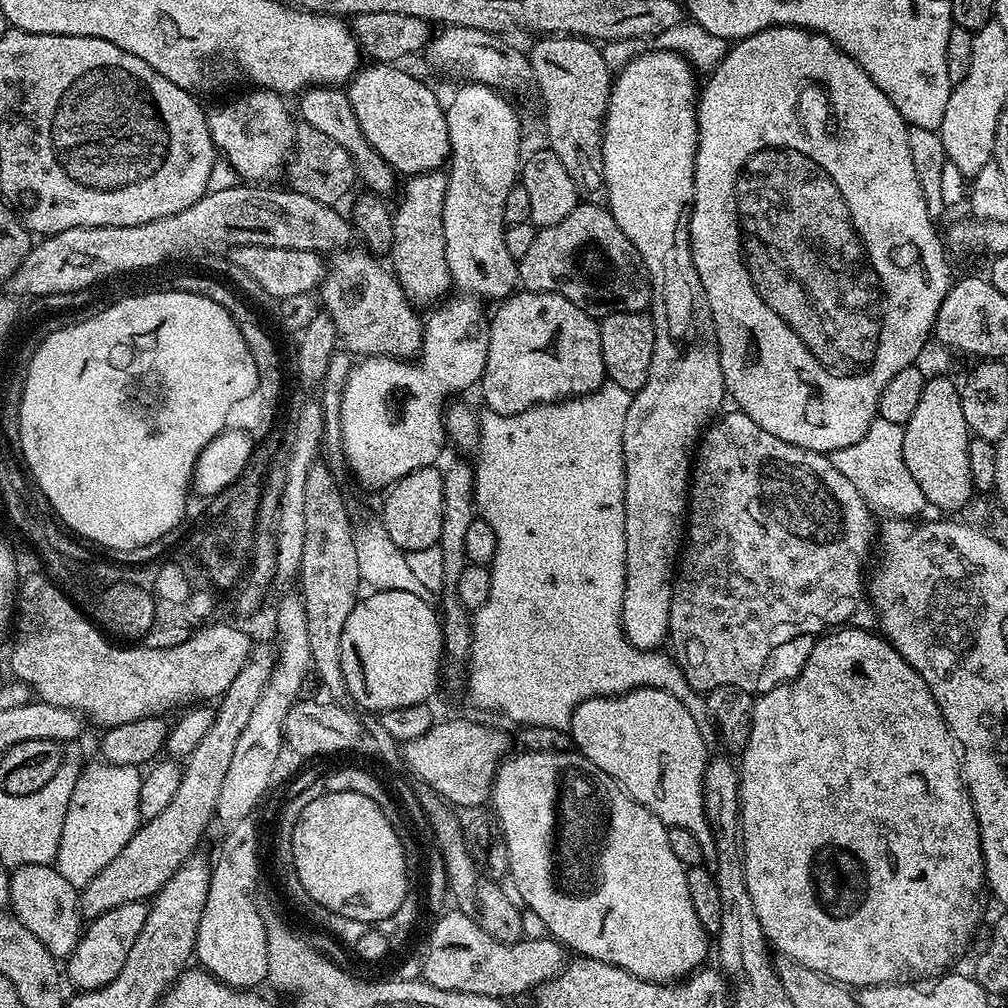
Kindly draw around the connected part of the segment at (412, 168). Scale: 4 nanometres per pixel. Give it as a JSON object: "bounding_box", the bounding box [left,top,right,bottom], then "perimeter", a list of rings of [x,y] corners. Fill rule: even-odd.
{"bounding_box":[347,63,452,177],"perimeter":[[[369,63],[361,67],[347,85],[348,101],[362,126],[366,142],[401,177],[435,172],[449,163],[452,155],[446,126],[446,108],[419,80],[395,63]]]}

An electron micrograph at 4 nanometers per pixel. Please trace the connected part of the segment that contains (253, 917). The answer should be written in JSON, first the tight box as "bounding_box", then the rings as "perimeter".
{"bounding_box":[194,819,268,990],"perimeter":[[[255,819],[238,820],[224,836],[220,844],[220,853],[212,867],[212,882],[210,894],[206,898],[206,910],[202,914],[202,922],[198,924],[198,938],[194,960],[214,977],[221,980],[226,986],[237,990],[252,990],[255,984],[264,984],[268,979],[268,943],[266,942],[265,913],[256,909],[256,879],[260,876],[260,832],[256,829]]]}

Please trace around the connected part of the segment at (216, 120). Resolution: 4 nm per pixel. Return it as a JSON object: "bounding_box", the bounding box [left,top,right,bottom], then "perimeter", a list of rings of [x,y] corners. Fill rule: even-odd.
{"bounding_box":[206,88,298,182],"perimeter":[[[252,88],[251,90],[244,90],[241,91],[244,92],[241,94],[241,96],[236,96],[233,98],[233,100],[228,100],[225,102],[225,104],[220,104],[217,106],[217,108],[208,108],[206,115],[208,117],[208,129],[210,130],[210,134],[212,135],[212,144],[215,146],[217,153],[221,157],[224,156],[226,159],[228,159],[228,164],[230,167],[233,168],[234,171],[237,172],[238,175],[240,175],[239,179],[244,182],[276,182],[279,180],[276,180],[279,178],[281,179],[282,173],[287,169],[293,155],[294,155],[294,149],[296,146],[296,134],[298,131],[298,124],[297,121],[294,119],[292,121],[292,116],[290,113],[288,113],[288,104],[283,95],[279,92],[271,92],[269,88]]]}

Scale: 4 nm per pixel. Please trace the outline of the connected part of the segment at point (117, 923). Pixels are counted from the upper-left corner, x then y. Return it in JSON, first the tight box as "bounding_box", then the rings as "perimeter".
{"bounding_box":[66,902,147,992],"perimeter":[[[130,902],[91,921],[83,929],[74,950],[66,957],[67,983],[69,980],[80,992],[96,992],[99,988],[114,982],[122,966],[126,966],[126,958],[130,958],[130,946],[134,946],[134,938],[138,938],[138,934],[142,931],[142,922],[146,922],[147,913],[147,903]]]}

